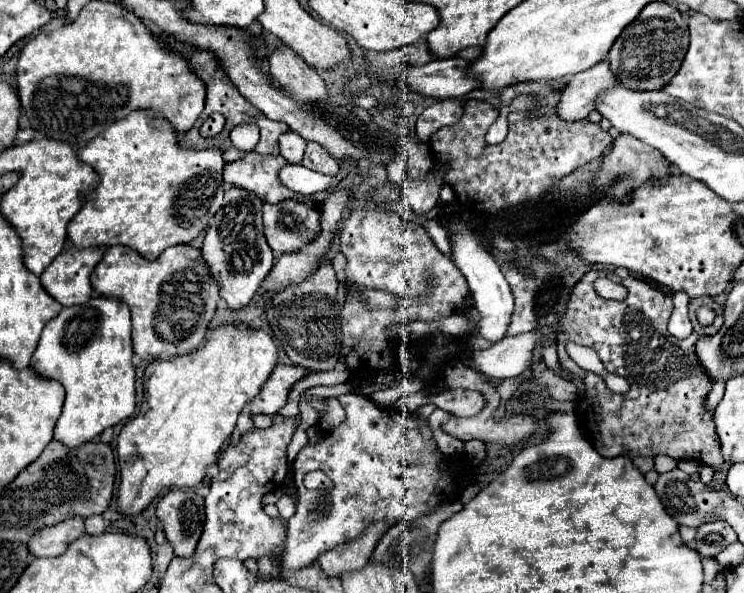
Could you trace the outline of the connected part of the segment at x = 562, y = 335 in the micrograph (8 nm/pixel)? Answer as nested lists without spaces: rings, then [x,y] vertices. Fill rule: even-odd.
[[[589,271],[579,279],[569,297],[567,311],[557,321],[559,365],[571,377],[579,377],[585,385],[585,401],[579,403],[575,415],[595,451],[607,459],[615,455],[655,457],[663,453],[677,461],[687,457],[689,461],[721,471],[723,455],[719,453],[719,435],[715,433],[713,411],[705,409],[705,399],[713,389],[713,381],[705,375],[705,369],[695,355],[695,341],[699,341],[699,337],[715,335],[721,329],[723,305],[709,295],[691,299],[689,319],[693,323],[693,333],[687,339],[677,339],[667,331],[667,321],[673,311],[671,295],[655,287],[627,287],[625,301],[609,301],[601,299],[593,289],[595,279],[599,277],[611,277],[611,273]],[[701,305],[711,305],[717,313],[715,323],[709,327],[699,325],[695,317],[695,309]],[[567,341],[595,349],[609,373],[621,375],[629,381],[629,391],[613,393],[599,375],[583,371],[573,363],[565,351]]]

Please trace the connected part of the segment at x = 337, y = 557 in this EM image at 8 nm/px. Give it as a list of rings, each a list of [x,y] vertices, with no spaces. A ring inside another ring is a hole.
[[[377,521],[377,523],[371,523],[363,537],[357,537],[353,541],[347,541],[347,543],[341,543],[333,549],[329,549],[327,553],[323,553],[317,561],[321,563],[321,569],[333,577],[333,575],[339,575],[347,569],[363,569],[363,565],[367,565],[379,537],[391,527],[395,525],[393,521]]]

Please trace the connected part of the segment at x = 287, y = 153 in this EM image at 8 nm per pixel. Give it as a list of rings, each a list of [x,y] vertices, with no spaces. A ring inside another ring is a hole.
[[[293,131],[283,133],[283,135],[279,137],[279,155],[281,155],[287,163],[297,165],[297,163],[301,163],[301,159],[303,159],[305,145],[307,145],[307,141],[305,141],[303,137],[299,137],[297,133],[293,133]]]

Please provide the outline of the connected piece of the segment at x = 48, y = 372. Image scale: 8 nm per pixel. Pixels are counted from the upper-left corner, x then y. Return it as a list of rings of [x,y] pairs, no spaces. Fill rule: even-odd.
[[[101,295],[91,297],[85,305],[65,307],[55,319],[51,319],[39,339],[39,345],[31,357],[31,369],[45,379],[59,381],[65,387],[65,405],[57,421],[53,439],[75,447],[93,441],[107,427],[113,427],[129,419],[135,411],[135,369],[131,363],[133,343],[131,343],[131,313],[123,301],[107,299]]]

